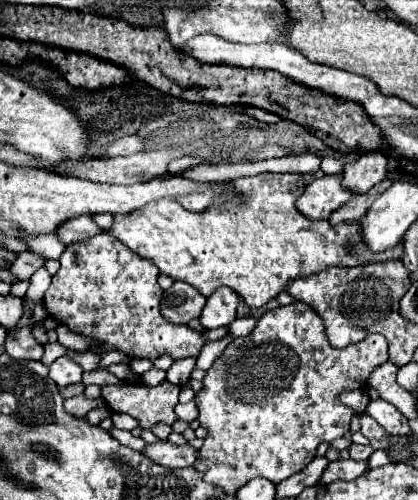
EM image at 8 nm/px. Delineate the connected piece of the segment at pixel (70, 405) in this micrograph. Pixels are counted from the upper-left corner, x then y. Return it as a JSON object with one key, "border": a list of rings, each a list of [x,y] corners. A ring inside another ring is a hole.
{"border":[[[77,395],[77,397],[71,397],[71,399],[65,399],[65,411],[69,413],[69,415],[75,415],[75,417],[79,417],[79,419],[83,419],[93,407],[97,407],[99,405],[99,401],[95,401],[95,399],[87,399],[85,395]]]}

